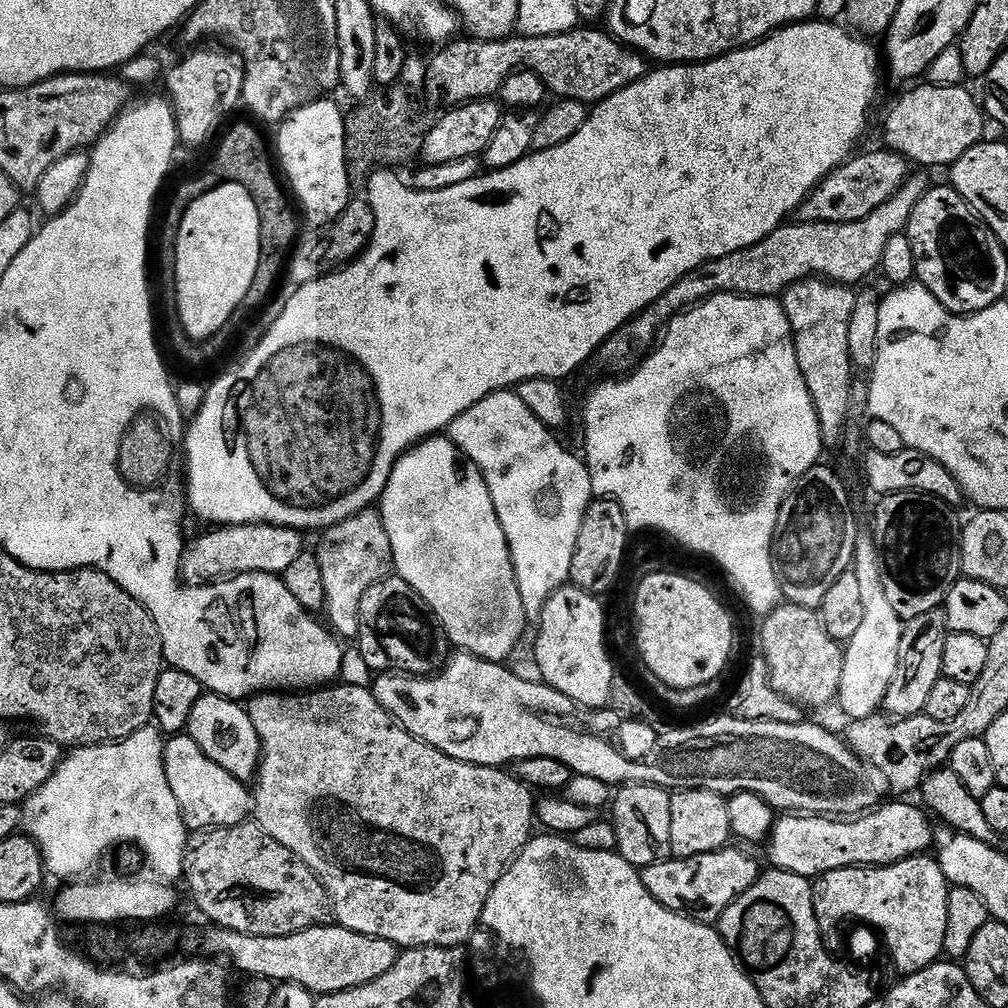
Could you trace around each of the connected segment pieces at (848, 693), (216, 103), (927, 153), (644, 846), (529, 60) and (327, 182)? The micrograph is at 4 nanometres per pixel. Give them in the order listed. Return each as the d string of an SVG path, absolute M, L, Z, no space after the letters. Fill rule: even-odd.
M860 534L856 537L854 571L862 594L862 622L854 638L850 638L843 649L844 665L838 695L838 705L848 715L849 721L875 716L881 711L886 690L890 690L890 682L894 678L894 670L898 670L898 646L902 646L905 626L905 621L901 620L886 598L876 541L871 535Z
M200 46L189 52L192 53L181 64L167 69L166 96L176 114L179 139L183 143L185 140L188 144L204 144L212 135L215 137L221 131L220 123L236 107L241 107L244 95L244 62L223 46Z
M920 82L909 88L912 89L889 110L888 117L884 120L884 140L888 143L885 144L887 151L902 154L912 166L921 164L924 168L948 170L954 162L958 162L958 158L962 158L962 154L966 154L966 150L970 150L985 139L986 113L981 101L979 99L976 101L967 92L967 87Z
M625 784L615 789L610 801L610 819L618 834L616 852L637 870L673 859L670 846L671 801L672 792L659 788L657 784Z
M577 26L571 28L569 32L563 32L562 34L550 34L549 36L522 36L519 34L513 34L508 37L507 40L473 40L471 38L453 39L451 42L445 43L443 47L439 49L440 52L432 61L428 64L428 69L424 72L424 92L428 95L428 100L432 104L444 104L443 106L455 106L457 104L466 104L469 100L490 100L493 99L501 90L502 86L506 82L506 78L510 78L515 72L530 71L534 74L538 74L538 78L542 78L542 82L548 88L549 93L553 97L561 100L577 100L583 104L589 106L595 106L600 101L610 98L614 94L618 94L618 90L622 90L626 86L630 86L634 82L638 82L644 76L647 76L650 71L650 64L645 57L641 56L635 48L629 48L620 43L615 36L609 34L607 31L601 30L596 26Z
M325 98L302 106L279 125L280 133L276 136L276 144L274 140L278 164L286 180L288 175L291 195L298 201L303 219L305 216L310 223L316 224L312 226L334 222L334 218L338 218L338 214L346 210L350 199L344 141L346 116L344 112L340 113L340 108L334 101L335 99Z

